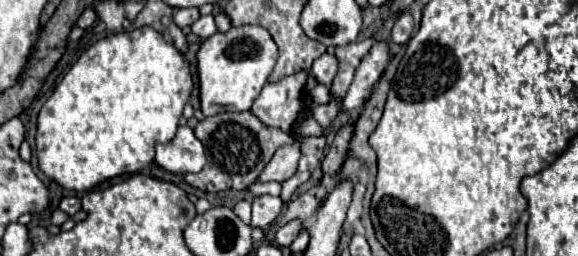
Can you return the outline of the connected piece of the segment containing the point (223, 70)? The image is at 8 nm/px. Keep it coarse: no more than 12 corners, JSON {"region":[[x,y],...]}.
{"region":[[231,27],[197,53],[203,115],[251,111],[277,45]]}

